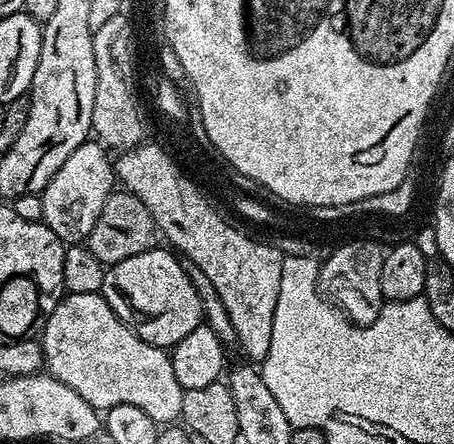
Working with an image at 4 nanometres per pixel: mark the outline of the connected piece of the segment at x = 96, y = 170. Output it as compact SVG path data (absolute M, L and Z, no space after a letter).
M100 142L80 144L71 150L67 162L55 170L51 182L39 193L43 202L41 220L66 245L77 246L88 241L91 226L95 226L95 218L103 210L103 202L115 190L115 164L108 154L106 145Z

